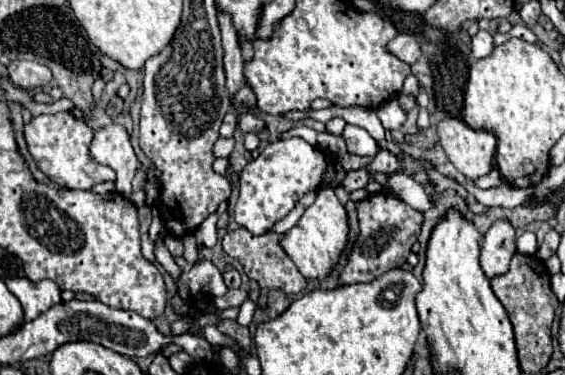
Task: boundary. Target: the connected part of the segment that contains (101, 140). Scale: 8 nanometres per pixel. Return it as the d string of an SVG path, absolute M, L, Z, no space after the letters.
M108 125L94 133L94 139L90 143L90 157L100 163L108 165L116 171L116 191L124 197L130 197L130 181L134 177L134 171L142 167L138 161L130 137L122 125Z

